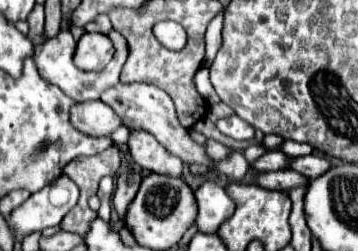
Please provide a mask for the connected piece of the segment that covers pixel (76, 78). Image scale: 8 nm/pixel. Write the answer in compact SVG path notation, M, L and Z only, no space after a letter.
M60 30L54 38L48 38L46 42L42 42L42 44L38 44L34 48L34 56L32 58L34 58L34 64L36 64L38 74L46 82L50 82L50 84L58 86L62 92L66 92L66 96L70 96L74 102L98 100L100 94L106 88L110 88L110 86L114 86L116 82L119 82L121 70L128 56L128 45L126 40L124 40L124 36L120 32L116 32L116 30L112 30L108 36L114 42L115 54L112 61L107 65L106 70L102 70L102 72L84 72L84 70L76 68L74 62L72 62L76 40L72 38L72 34L68 30Z

